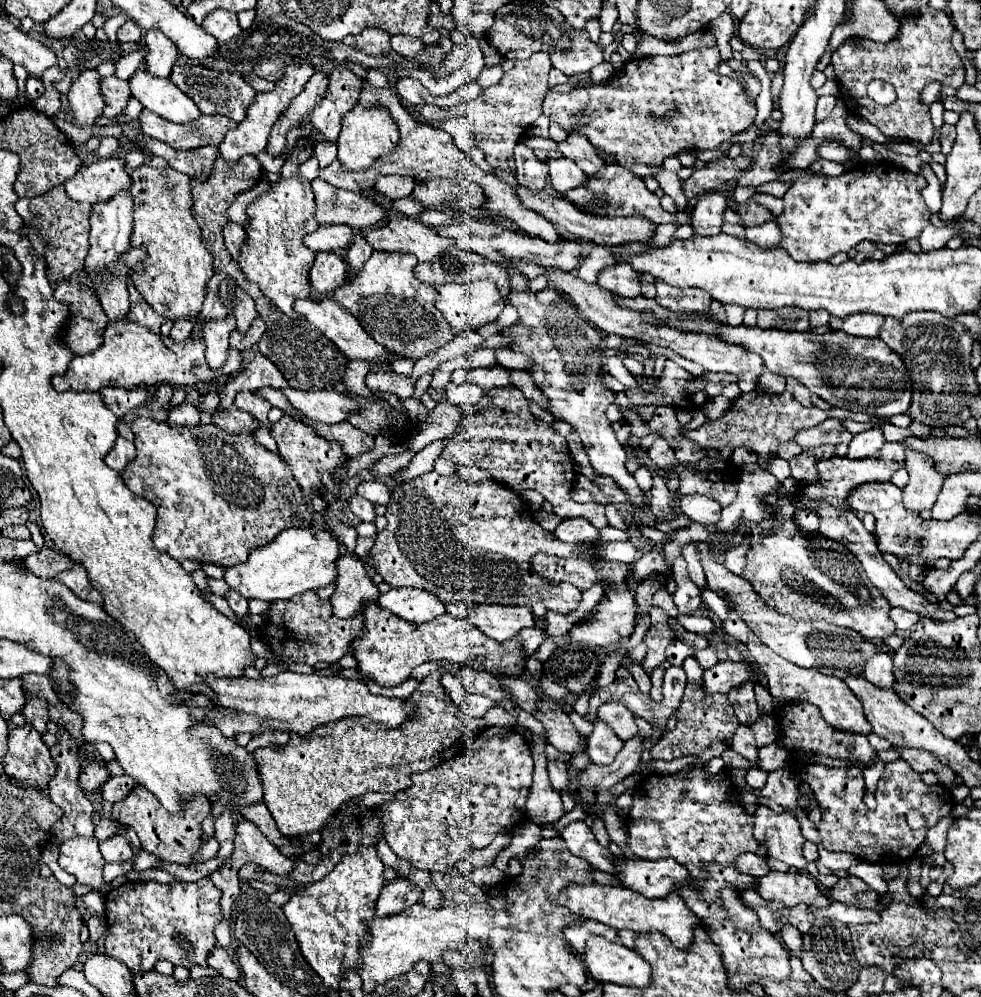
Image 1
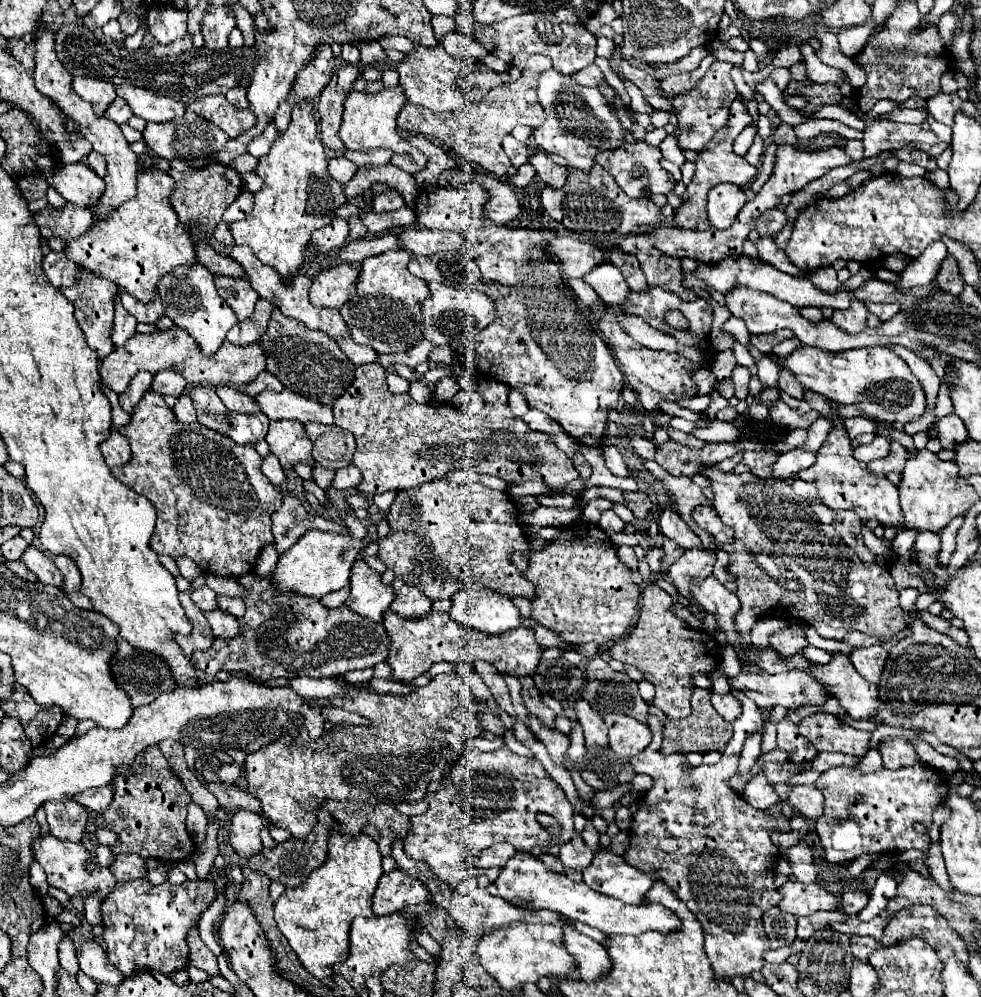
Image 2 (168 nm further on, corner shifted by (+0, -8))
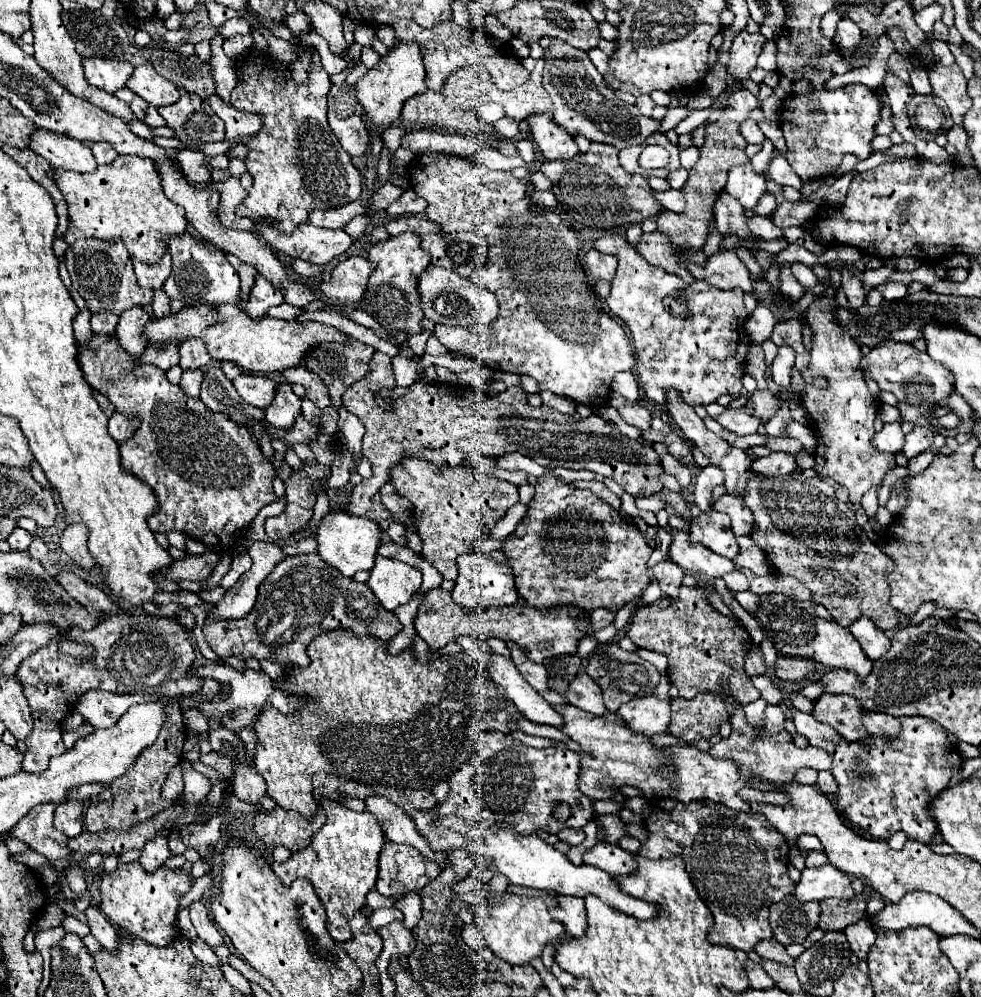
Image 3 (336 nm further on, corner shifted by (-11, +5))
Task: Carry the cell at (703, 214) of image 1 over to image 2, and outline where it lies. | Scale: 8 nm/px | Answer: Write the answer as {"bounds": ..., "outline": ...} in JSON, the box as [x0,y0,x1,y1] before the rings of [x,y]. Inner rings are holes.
{"bounds":[708,184,746,230],"outline":[[[718,184],[708,194],[708,220],[714,228],[726,230],[746,204],[746,194],[736,184]]]}

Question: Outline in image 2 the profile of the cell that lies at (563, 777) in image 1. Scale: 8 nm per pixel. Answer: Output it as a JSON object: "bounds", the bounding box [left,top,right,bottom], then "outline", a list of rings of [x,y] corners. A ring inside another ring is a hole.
{"bounds":[530,714,570,764],"outline":[[[530,714],[530,728],[532,728],[532,734],[548,748],[552,760],[562,764],[564,754],[570,746],[570,738],[566,734],[562,734],[560,730],[556,730],[556,728],[544,728],[544,724],[540,724],[540,720],[532,714]]]}

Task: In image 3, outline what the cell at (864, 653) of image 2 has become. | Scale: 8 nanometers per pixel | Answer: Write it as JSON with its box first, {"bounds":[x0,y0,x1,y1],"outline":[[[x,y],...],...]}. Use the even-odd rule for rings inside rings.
{"bounds":[849,617,891,661],"outline":[[[867,617],[857,619],[849,627],[849,631],[855,635],[855,639],[859,641],[859,645],[865,651],[865,655],[871,661],[881,659],[889,651],[889,647],[891,647],[891,639],[879,627],[875,627],[875,623],[871,623],[871,619],[867,619]]]}

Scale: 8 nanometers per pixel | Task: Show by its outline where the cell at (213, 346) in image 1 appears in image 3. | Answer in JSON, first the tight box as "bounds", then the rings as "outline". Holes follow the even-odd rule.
{"bounds":[163,233,241,305],"outline":[[[185,233],[181,237],[171,237],[169,255],[173,259],[171,275],[163,287],[169,299],[179,299],[185,305],[239,305],[241,303],[241,281],[239,273],[225,259],[225,253],[213,243],[195,243],[195,239]]]}

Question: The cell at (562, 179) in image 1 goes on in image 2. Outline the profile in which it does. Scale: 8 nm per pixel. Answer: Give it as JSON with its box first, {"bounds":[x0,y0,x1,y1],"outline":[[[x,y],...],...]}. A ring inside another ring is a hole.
{"bounds":[530,152,568,188],"outline":[[[536,152],[530,156],[530,164],[536,170],[536,176],[542,184],[552,188],[562,188],[566,184],[568,168],[554,164],[550,158],[546,158],[546,152]]]}

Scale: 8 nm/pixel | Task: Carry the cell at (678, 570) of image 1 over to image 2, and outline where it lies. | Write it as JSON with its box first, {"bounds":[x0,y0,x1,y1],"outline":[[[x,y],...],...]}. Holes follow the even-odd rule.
{"bounds":[668,546,716,600],"outline":[[[702,546],[690,548],[668,568],[668,576],[670,576],[672,584],[678,588],[678,592],[690,600],[692,598],[690,596],[690,580],[700,582],[706,576],[710,576],[714,562],[716,562],[716,552],[708,552]]]}

